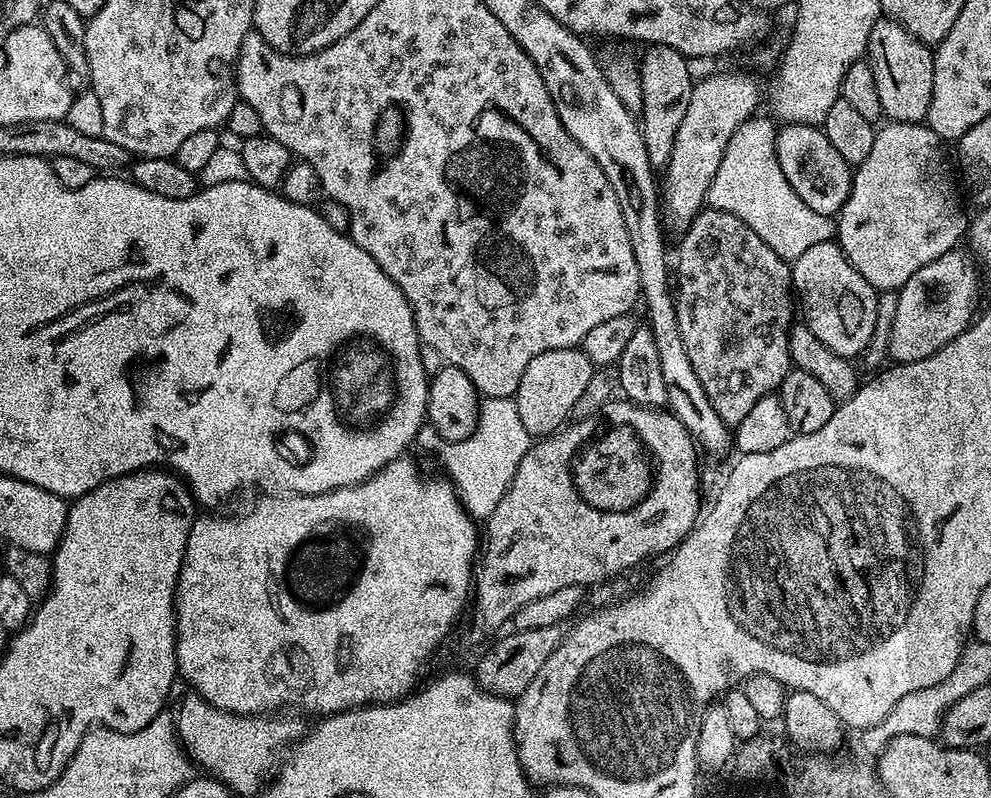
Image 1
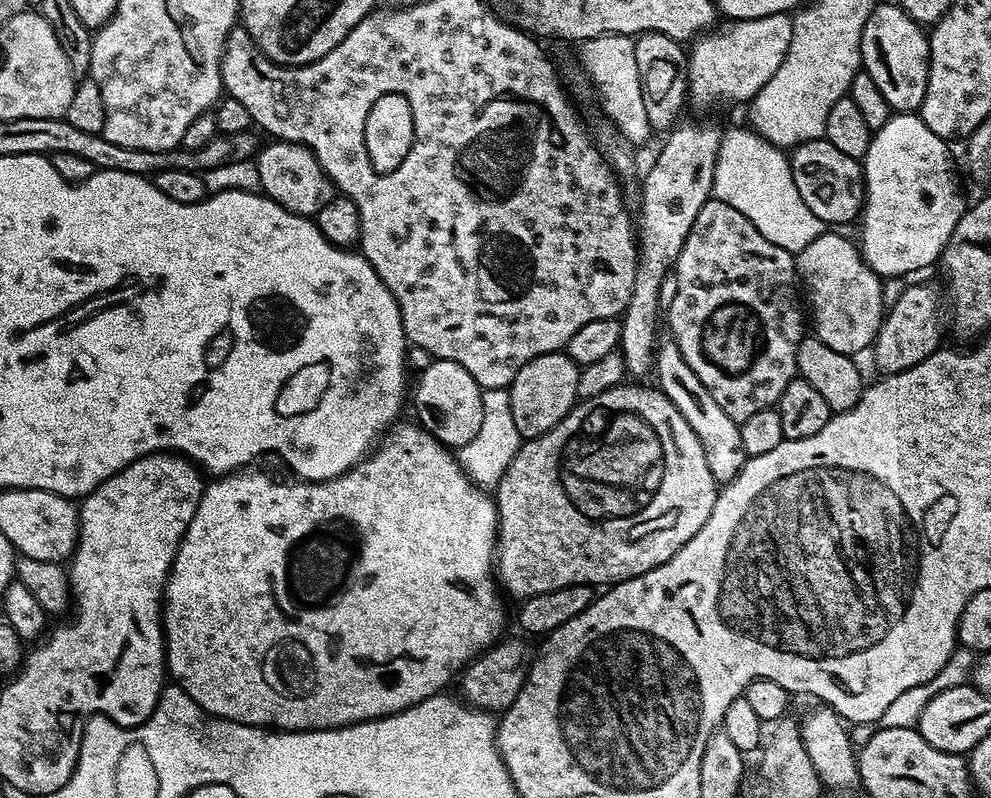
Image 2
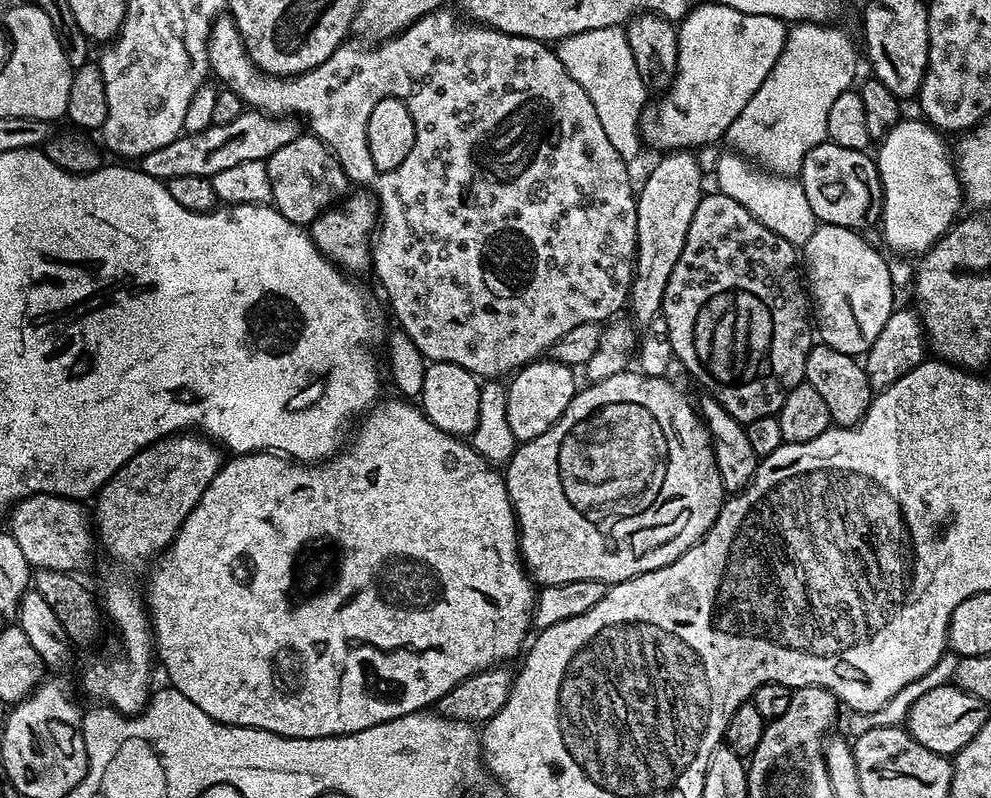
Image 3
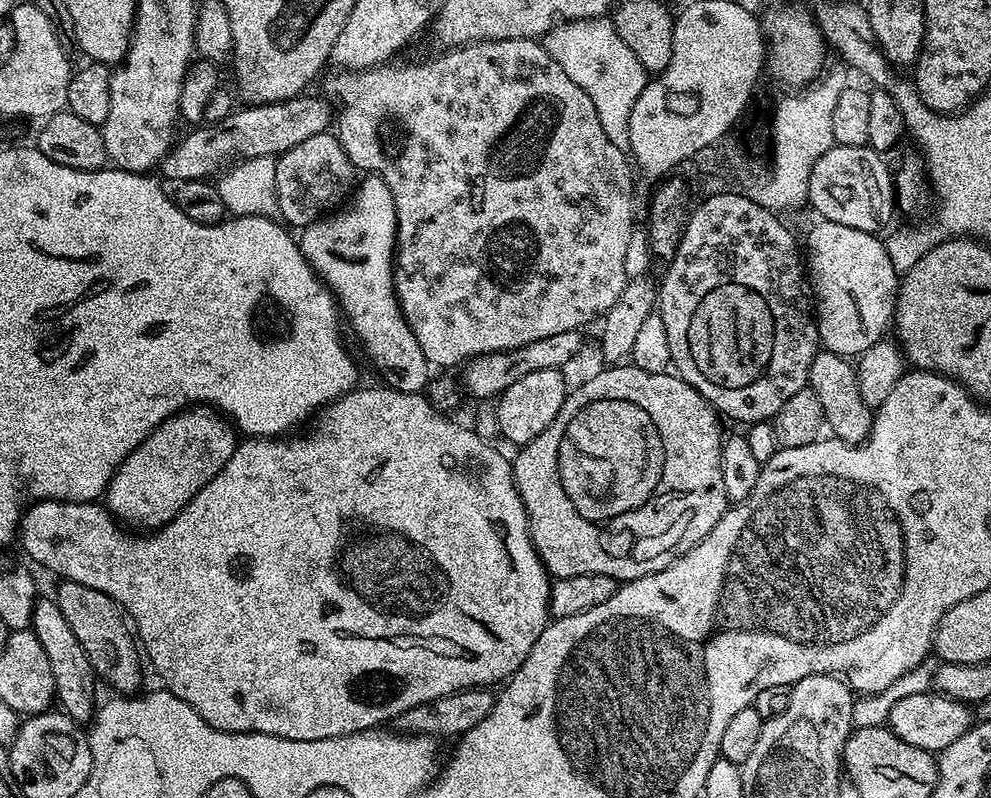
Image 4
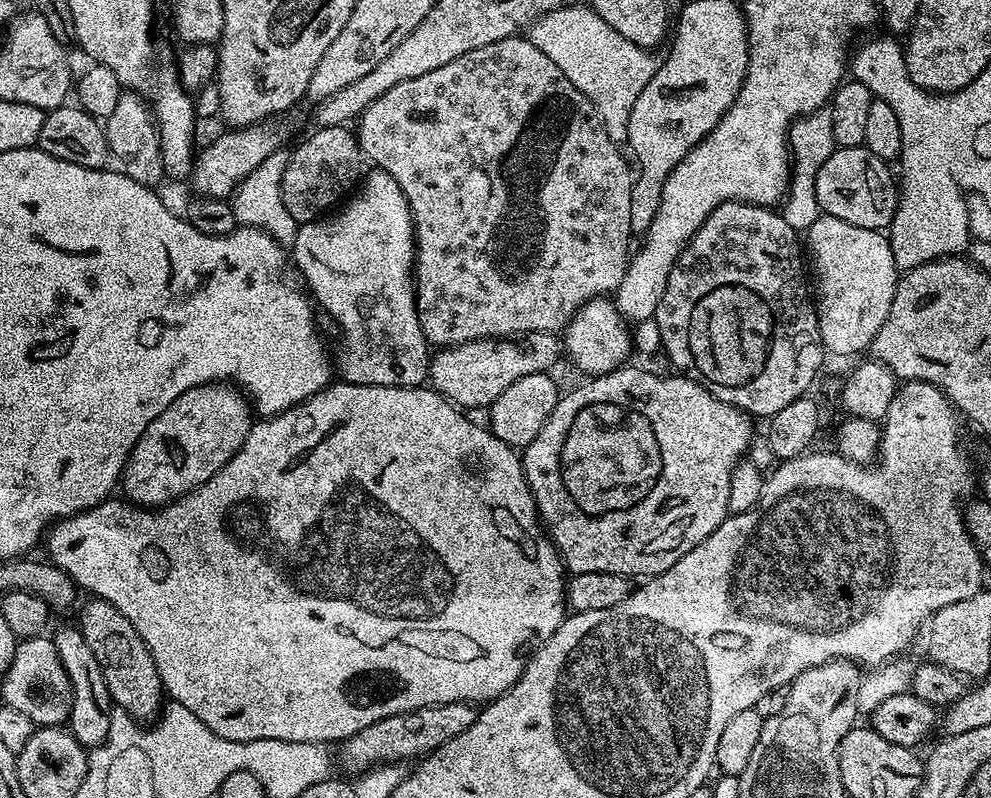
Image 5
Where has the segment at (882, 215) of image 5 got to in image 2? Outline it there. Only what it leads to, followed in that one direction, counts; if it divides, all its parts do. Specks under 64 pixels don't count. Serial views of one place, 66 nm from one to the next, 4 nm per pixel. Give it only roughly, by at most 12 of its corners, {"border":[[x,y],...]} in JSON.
{"border":[[829,140],[791,149],[794,186],[826,226],[864,207],[861,161]]}

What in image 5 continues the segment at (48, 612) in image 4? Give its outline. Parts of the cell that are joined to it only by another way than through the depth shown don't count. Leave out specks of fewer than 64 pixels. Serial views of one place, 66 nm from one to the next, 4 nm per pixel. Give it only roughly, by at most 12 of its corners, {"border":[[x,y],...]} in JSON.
{"border":[[75,623],[50,638],[72,687],[66,721],[84,749],[106,738],[114,711],[98,658]]}

